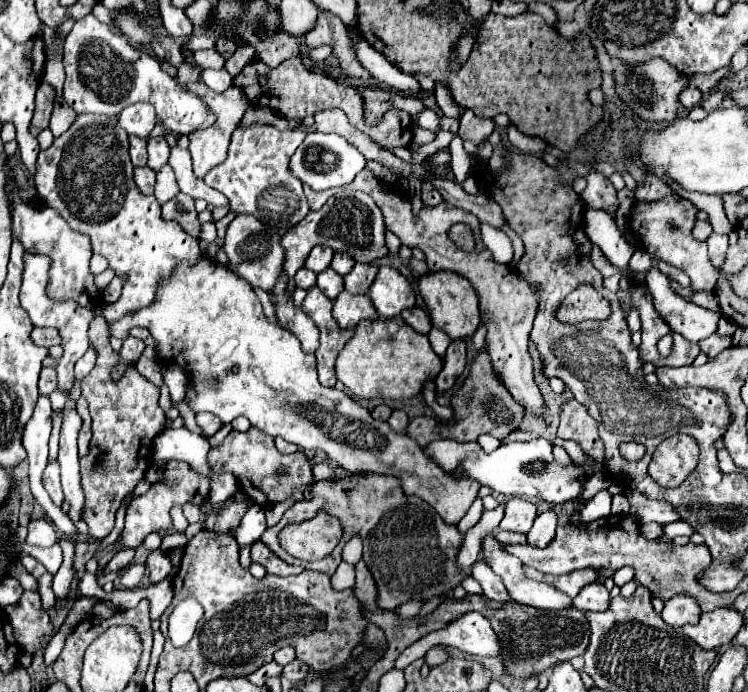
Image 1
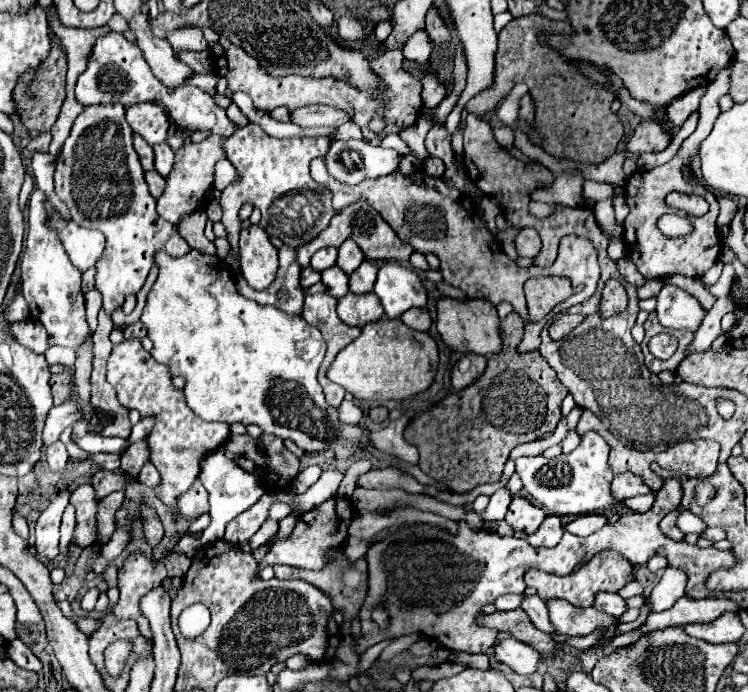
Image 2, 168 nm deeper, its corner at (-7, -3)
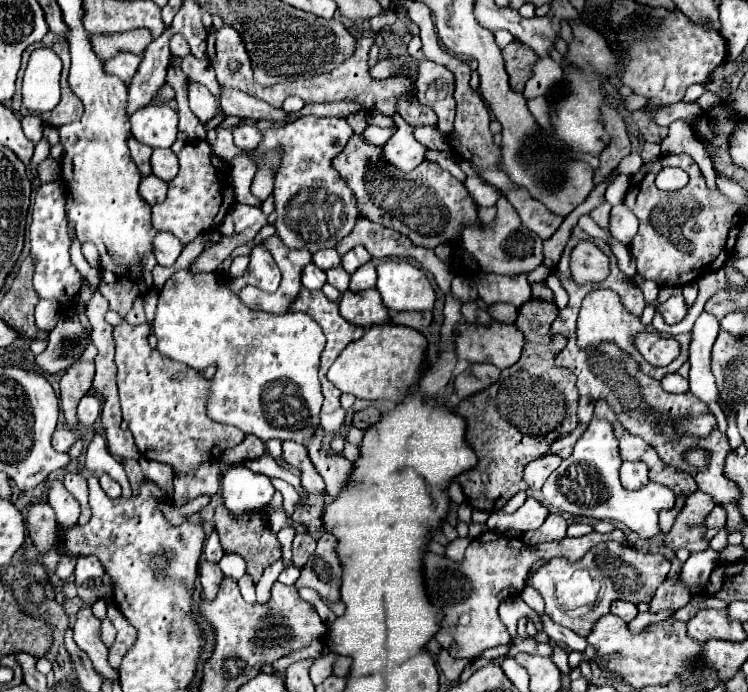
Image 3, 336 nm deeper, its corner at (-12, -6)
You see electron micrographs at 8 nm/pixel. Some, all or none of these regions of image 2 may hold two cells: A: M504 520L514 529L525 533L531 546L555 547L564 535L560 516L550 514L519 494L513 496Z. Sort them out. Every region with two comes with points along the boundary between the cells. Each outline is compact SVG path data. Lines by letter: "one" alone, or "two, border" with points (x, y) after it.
A: two, border (548, 512), (536, 531), (526, 535)

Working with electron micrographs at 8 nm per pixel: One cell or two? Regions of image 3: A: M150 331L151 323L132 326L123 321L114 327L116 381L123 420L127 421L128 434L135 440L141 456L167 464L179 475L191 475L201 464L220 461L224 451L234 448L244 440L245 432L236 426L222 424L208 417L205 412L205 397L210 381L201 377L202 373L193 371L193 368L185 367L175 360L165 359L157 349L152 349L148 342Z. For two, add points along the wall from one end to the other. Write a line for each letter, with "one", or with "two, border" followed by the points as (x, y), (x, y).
A: one

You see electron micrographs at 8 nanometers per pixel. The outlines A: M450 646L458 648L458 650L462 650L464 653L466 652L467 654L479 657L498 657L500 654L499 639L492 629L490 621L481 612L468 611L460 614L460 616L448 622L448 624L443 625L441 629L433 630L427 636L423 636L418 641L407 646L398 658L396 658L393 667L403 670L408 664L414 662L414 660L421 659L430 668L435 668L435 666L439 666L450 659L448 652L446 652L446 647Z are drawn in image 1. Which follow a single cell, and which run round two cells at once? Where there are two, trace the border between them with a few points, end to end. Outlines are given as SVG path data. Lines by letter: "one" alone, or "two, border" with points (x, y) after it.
A: two, border (447, 646), (442, 644), (432, 645), (422, 656), (422, 659)

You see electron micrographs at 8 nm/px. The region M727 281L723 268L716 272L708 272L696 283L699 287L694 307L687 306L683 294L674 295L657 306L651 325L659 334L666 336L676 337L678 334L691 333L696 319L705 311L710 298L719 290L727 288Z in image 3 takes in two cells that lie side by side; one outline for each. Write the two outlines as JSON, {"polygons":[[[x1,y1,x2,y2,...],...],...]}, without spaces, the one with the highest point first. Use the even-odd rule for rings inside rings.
{"polygons":[[[723,268,716,270,716,272,708,272,705,274,696,284,698,284,698,295,696,295,696,301,694,307,688,309,688,314,679,322,679,324,665,324,665,321,661,313,656,311,651,325,656,328,657,332,662,335,676,337,678,334,691,333,691,329,694,327,696,319,703,311,705,306,709,302,710,298,717,294,719,290,727,288,726,275]],[[683,294,674,295,668,298,663,304,657,306,657,310,661,313,666,325,676,325,682,322,688,314,689,308,684,300]]]}

